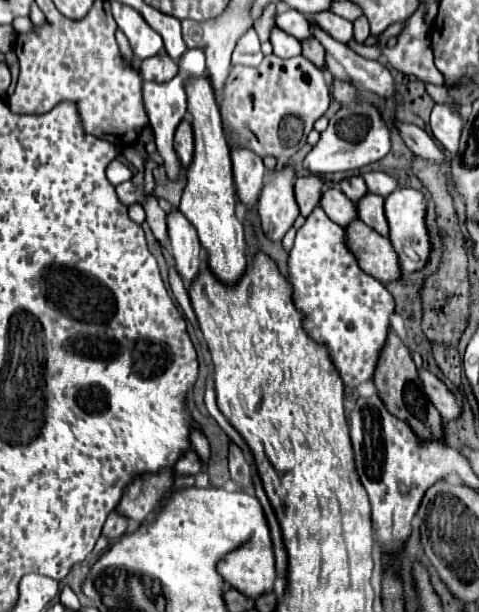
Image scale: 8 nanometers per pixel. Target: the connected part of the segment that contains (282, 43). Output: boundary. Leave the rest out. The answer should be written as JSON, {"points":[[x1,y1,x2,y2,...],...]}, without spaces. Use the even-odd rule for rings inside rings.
{"points":[[274,28,270,32,270,42,272,42,274,54,280,56,280,58,292,58,292,56,300,56,302,54,300,42,294,36,282,32,280,28]]}

